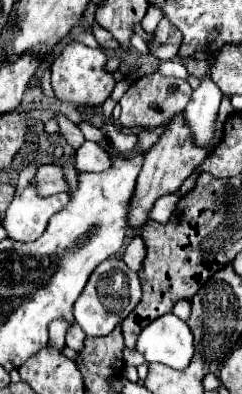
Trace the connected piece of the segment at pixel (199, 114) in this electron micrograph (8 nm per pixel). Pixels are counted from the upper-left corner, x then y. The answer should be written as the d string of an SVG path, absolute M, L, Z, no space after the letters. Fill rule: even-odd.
M209 78L203 80L201 86L193 92L193 98L183 112L183 118L185 124L189 126L195 146L207 146L213 140L221 98L223 98L221 90L213 86Z

